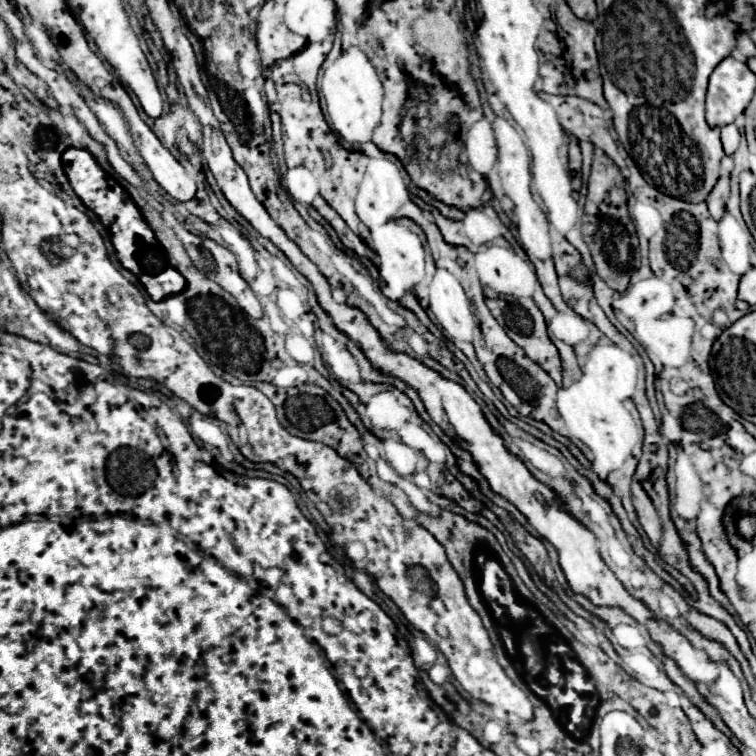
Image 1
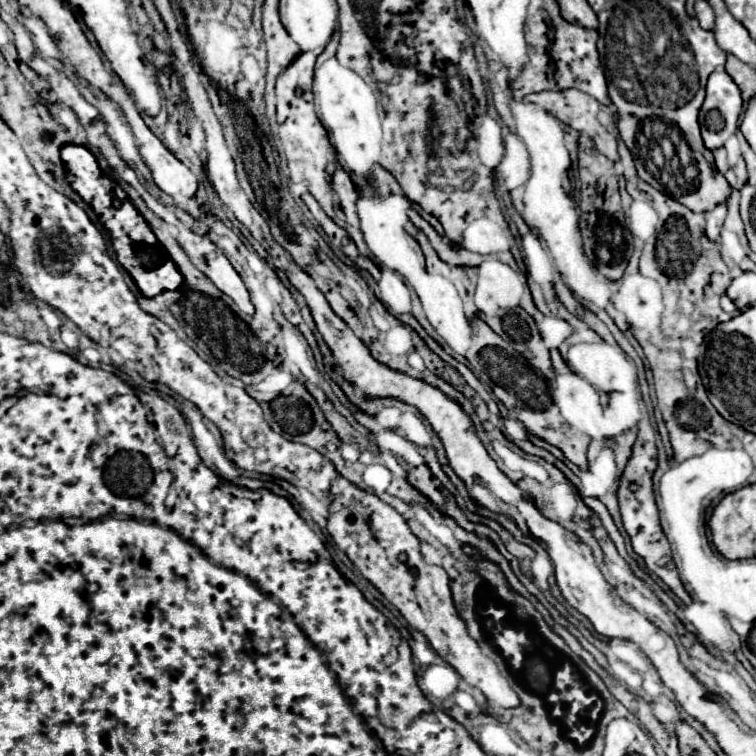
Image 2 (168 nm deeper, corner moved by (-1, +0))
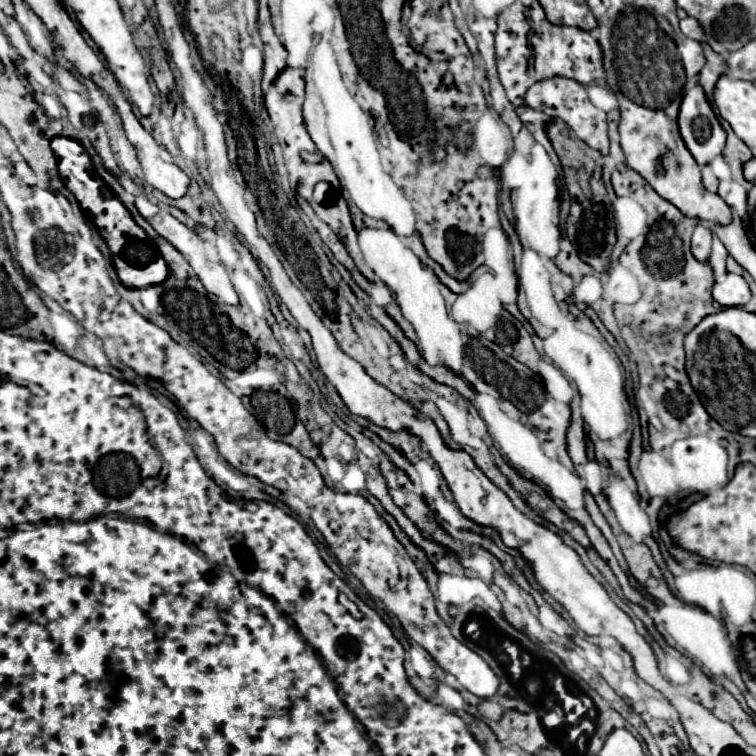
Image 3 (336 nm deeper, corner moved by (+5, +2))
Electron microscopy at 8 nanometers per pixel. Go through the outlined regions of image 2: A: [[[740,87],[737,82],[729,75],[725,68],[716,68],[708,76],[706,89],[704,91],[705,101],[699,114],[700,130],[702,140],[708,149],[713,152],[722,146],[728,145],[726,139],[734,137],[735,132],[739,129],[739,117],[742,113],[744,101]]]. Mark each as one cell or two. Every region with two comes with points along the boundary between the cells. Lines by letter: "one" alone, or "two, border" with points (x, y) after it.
A: one

